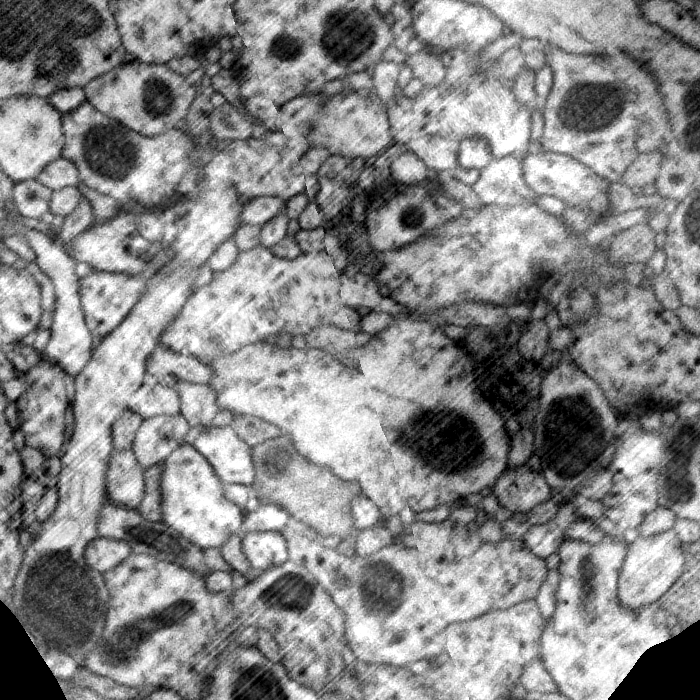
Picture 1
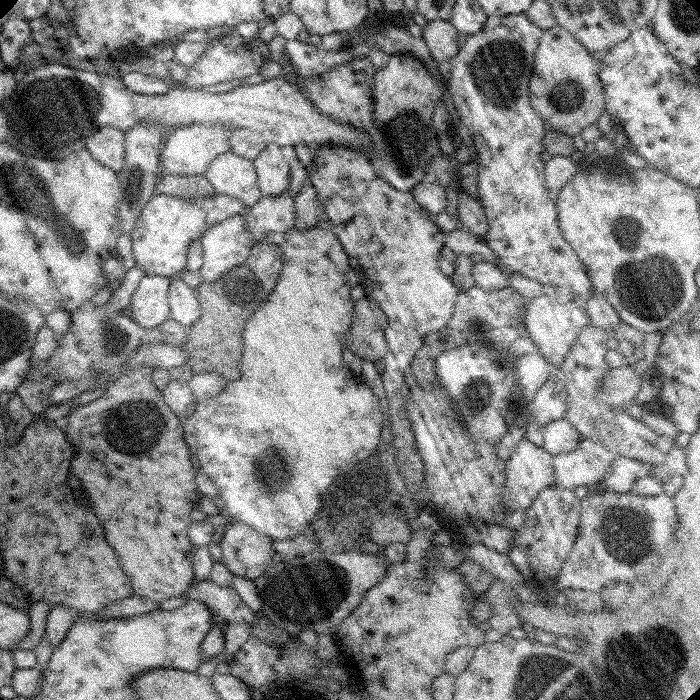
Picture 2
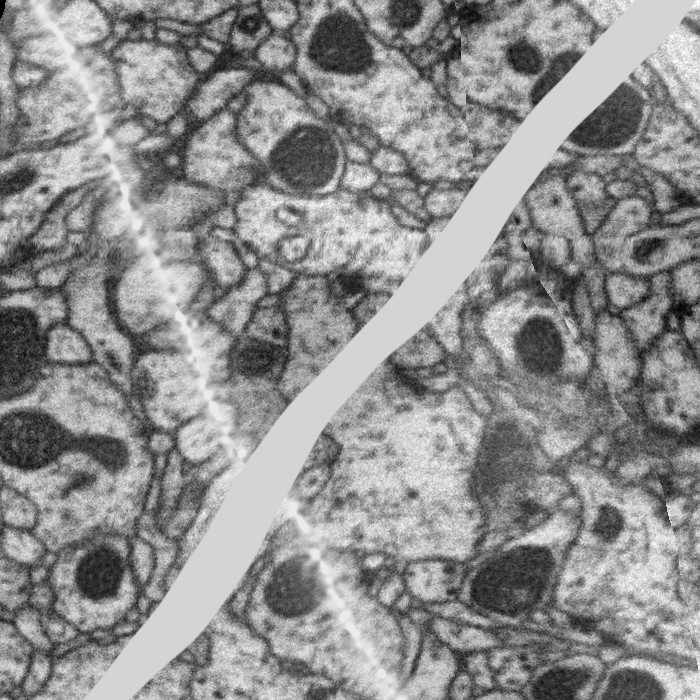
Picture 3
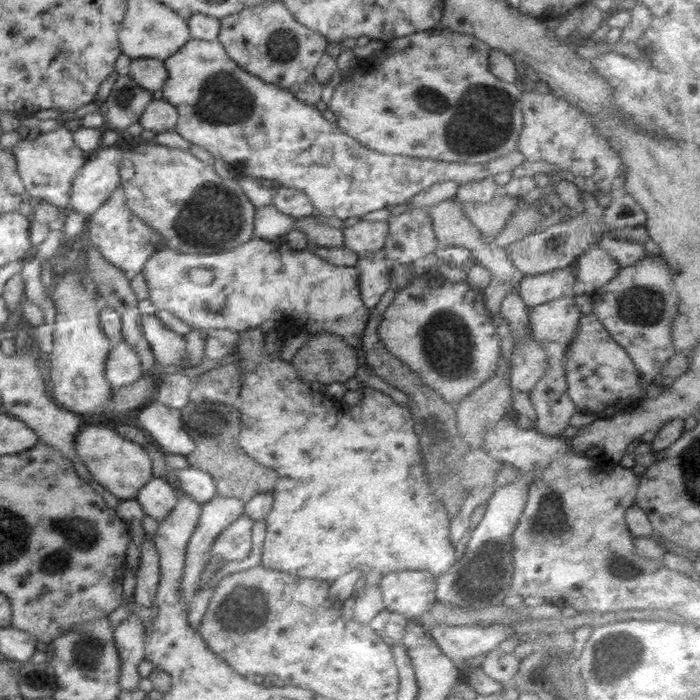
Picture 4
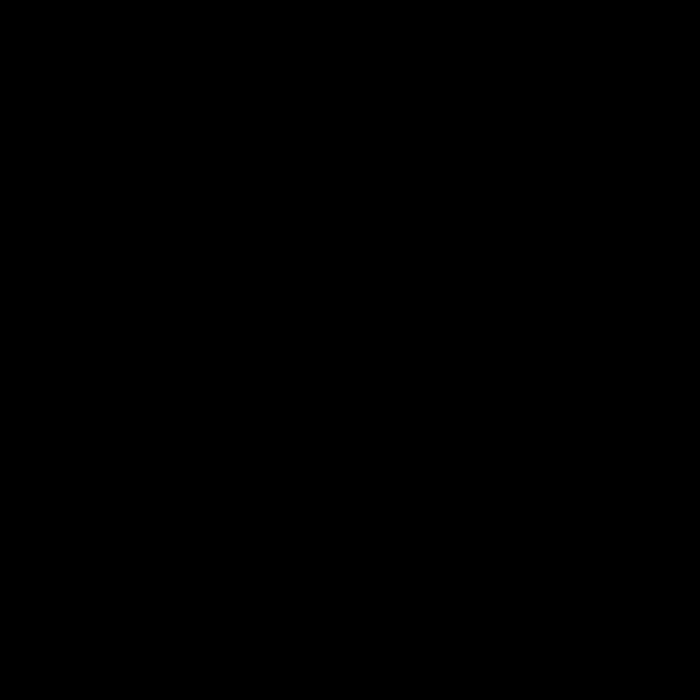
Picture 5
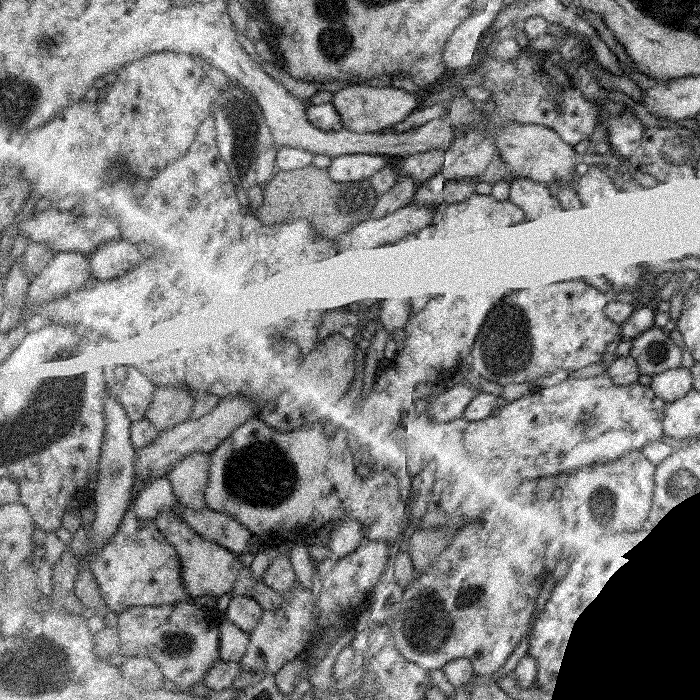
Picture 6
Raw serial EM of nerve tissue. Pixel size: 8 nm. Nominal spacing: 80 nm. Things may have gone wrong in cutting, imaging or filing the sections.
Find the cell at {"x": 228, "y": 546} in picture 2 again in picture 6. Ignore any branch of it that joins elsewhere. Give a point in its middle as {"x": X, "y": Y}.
{"x": 111, "y": 259}

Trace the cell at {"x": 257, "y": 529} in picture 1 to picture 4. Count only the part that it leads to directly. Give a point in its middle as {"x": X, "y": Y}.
{"x": 196, "y": 484}

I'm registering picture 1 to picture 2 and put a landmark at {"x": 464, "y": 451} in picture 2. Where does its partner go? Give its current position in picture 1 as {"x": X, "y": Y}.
{"x": 469, "y": 249}

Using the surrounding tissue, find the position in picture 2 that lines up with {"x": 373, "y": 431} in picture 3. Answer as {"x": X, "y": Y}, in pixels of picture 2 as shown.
{"x": 286, "y": 380}

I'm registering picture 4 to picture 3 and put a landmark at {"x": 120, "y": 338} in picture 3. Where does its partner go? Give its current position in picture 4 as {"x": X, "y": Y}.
{"x": 62, "y": 418}

